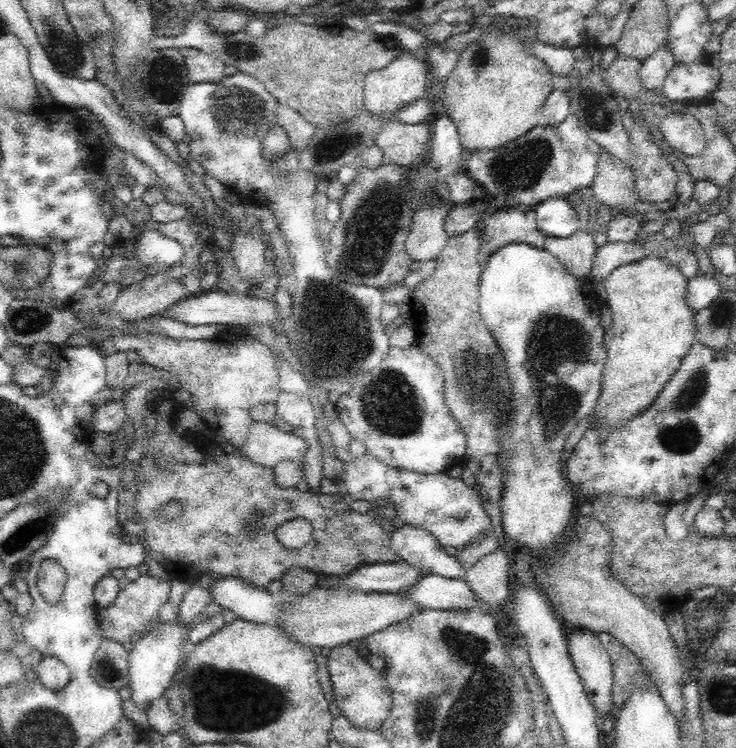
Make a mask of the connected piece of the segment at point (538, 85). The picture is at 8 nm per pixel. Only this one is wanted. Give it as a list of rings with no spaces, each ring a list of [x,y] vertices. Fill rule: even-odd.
[[[495,27],[492,32],[482,33],[460,54],[457,65],[441,85],[445,114],[457,127],[466,154],[504,146],[544,122],[540,111],[558,80],[550,74],[544,61],[518,42],[516,34]]]

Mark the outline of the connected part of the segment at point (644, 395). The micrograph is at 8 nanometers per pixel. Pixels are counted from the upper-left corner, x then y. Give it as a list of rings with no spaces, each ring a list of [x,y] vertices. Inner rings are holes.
[[[652,253],[639,262],[618,266],[602,280],[603,288],[606,290],[605,303],[610,308],[614,324],[604,334],[606,362],[603,368],[600,396],[593,416],[590,417],[588,428],[608,429],[608,431],[622,428],[632,420],[632,417],[638,416],[639,412],[656,400],[660,391],[678,370],[682,359],[695,342],[696,334],[695,312],[688,307],[685,299],[688,281],[668,257],[657,253]]]

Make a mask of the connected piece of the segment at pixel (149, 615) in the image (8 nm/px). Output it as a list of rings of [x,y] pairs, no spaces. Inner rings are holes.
[[[140,575],[120,590],[112,605],[97,612],[97,621],[103,638],[123,643],[135,632],[144,631],[150,620],[158,616],[162,606],[168,601],[171,592],[171,579],[162,580],[149,575]]]

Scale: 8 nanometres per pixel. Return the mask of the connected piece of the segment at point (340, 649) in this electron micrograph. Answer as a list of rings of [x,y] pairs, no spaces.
[[[349,643],[331,648],[327,659],[327,669],[334,692],[333,700],[338,704],[341,714],[354,727],[379,730],[392,708],[392,695],[383,670],[372,668],[366,657],[358,655],[358,648]]]

